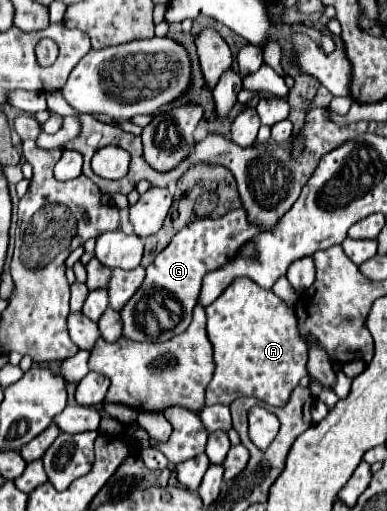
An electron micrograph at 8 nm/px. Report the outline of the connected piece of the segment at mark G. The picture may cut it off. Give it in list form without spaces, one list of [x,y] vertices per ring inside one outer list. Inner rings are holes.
[[[243,208],[231,210],[225,216],[213,220],[213,218],[201,218],[185,226],[175,234],[175,238],[169,242],[169,246],[147,266],[147,276],[131,298],[131,302],[123,308],[121,320],[123,320],[123,336],[131,340],[151,340],[151,342],[163,342],[165,338],[171,338],[173,334],[181,334],[191,324],[191,312],[197,304],[201,278],[211,270],[223,266],[227,260],[235,258],[239,248],[249,242],[253,236],[261,234],[263,226],[249,222],[247,212]],[[145,308],[153,310],[159,322],[159,336],[151,336],[145,332]]]

